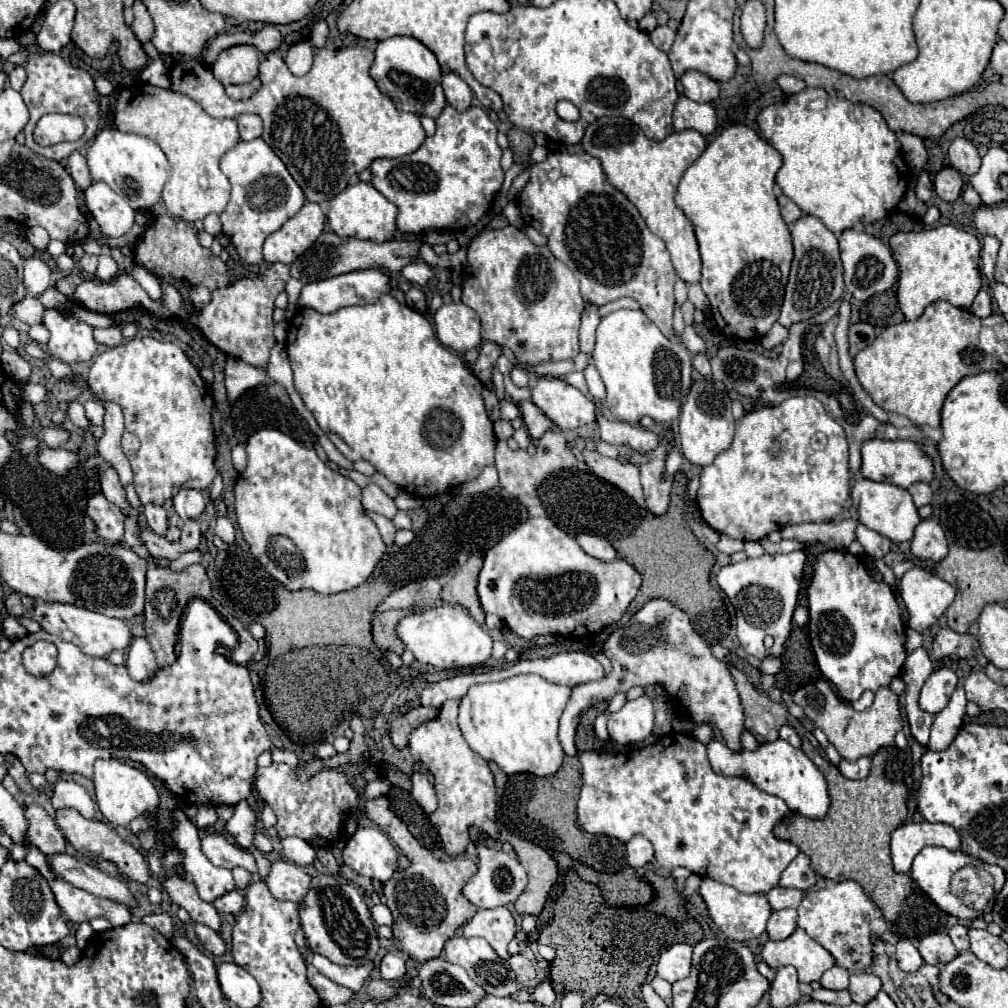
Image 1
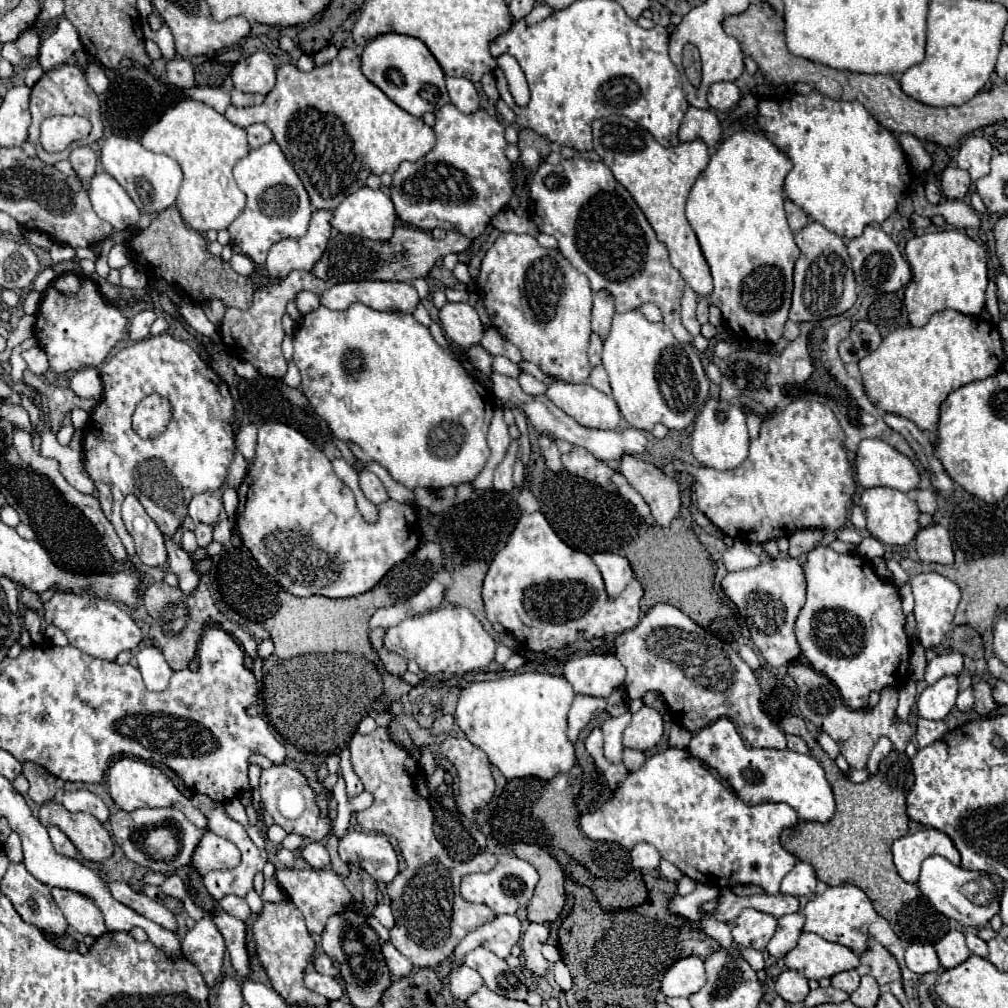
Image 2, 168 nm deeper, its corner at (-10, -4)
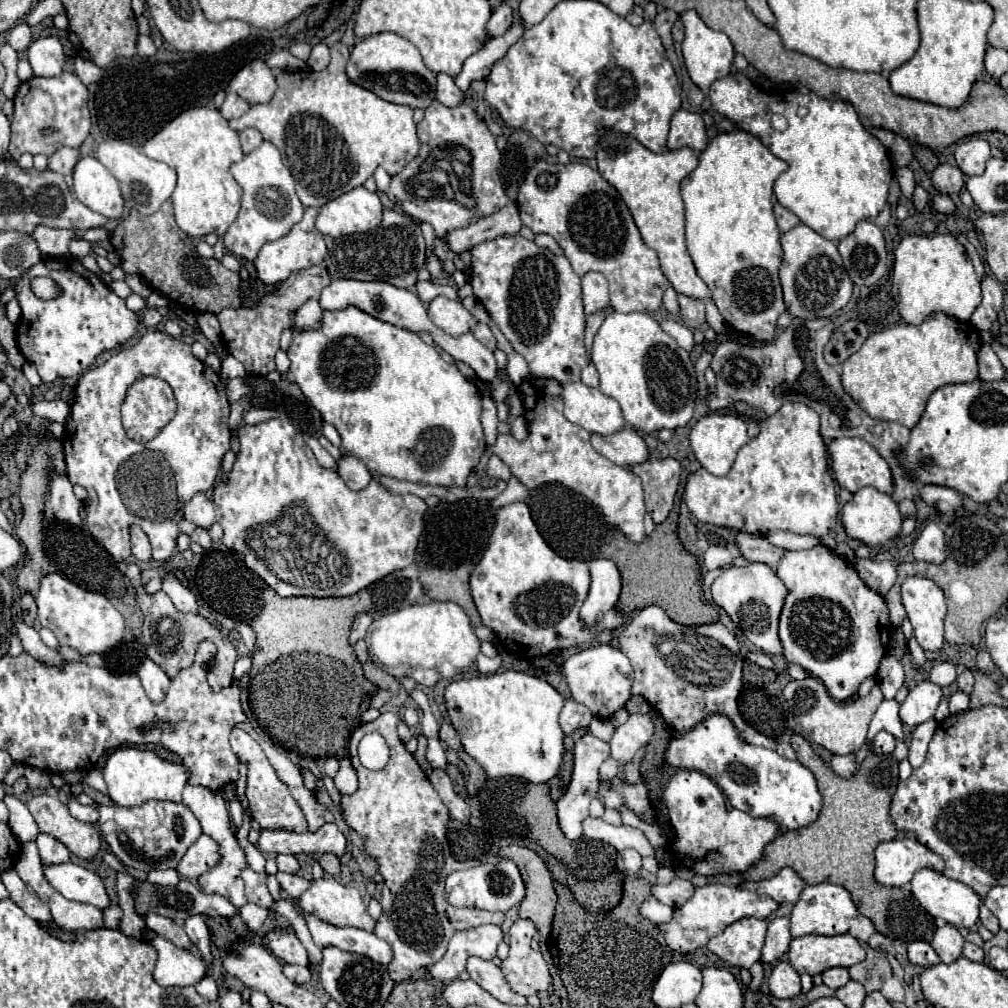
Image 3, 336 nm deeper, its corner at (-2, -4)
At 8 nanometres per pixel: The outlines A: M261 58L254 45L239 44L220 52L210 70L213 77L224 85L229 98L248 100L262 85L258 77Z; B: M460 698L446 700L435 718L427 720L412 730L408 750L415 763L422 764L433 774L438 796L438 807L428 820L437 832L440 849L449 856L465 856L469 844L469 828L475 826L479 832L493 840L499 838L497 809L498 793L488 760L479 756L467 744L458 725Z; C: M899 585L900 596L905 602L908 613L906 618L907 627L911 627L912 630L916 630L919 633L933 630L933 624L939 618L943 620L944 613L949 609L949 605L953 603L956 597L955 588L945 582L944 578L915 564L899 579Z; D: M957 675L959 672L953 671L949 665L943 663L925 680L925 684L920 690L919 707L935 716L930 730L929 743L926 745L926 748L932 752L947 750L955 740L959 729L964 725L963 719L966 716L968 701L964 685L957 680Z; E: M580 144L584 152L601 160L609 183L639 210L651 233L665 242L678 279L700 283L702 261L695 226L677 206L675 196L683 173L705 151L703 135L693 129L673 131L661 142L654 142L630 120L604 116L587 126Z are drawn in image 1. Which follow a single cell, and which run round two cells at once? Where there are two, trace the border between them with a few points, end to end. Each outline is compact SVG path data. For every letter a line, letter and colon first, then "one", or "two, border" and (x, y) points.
A: two, border (257, 77), (255, 76), (244, 83), (228, 84), (225, 87)
B: one
C: one
D: two, border (960, 683), (950, 695), (948, 702), (934, 714)
E: one

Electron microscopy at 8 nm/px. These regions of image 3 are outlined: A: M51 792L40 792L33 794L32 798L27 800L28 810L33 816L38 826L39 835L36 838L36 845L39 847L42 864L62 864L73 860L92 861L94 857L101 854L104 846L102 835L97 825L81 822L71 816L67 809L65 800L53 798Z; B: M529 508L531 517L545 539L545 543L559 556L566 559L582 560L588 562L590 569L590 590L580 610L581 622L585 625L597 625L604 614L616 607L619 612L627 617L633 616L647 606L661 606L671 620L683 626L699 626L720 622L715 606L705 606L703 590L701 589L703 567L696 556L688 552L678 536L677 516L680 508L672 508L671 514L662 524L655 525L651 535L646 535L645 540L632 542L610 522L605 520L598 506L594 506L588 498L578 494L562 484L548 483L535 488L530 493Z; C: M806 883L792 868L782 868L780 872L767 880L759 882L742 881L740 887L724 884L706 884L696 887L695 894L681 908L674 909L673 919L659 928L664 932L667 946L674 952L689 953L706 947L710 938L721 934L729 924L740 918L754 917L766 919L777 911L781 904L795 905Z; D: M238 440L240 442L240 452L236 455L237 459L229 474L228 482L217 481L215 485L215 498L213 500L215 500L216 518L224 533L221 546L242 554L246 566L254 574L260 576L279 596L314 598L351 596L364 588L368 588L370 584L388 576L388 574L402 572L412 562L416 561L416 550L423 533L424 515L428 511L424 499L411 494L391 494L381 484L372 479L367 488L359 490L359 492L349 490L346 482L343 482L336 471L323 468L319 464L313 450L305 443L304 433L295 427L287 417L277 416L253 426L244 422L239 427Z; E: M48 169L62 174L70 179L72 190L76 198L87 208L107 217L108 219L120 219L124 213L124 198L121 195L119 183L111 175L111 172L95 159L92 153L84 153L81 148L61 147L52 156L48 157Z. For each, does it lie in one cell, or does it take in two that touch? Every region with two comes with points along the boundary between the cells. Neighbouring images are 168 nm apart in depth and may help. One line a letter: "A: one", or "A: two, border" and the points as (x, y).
A: two, border (40, 833), (45, 832), (56, 837), (73, 857)
B: two, border (589, 563), (593, 558), (606, 557), (618, 567), (621, 589), (616, 606)
C: two, border (740, 887), (769, 895), (779, 904)
D: one
E: two, border (83, 152), (75, 163), (74, 171), (70, 178)

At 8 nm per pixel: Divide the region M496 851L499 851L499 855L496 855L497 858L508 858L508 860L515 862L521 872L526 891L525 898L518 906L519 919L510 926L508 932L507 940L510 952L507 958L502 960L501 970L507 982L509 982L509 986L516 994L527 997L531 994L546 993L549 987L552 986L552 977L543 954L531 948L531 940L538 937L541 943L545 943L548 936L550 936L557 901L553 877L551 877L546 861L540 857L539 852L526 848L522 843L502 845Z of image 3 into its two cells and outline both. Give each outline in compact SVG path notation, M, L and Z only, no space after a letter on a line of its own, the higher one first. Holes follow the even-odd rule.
M509 843L509 845L502 845L502 847L497 848L496 851L499 851L499 855L496 855L497 858L508 858L508 860L515 862L515 865L519 868L521 877L524 881L526 896L518 906L518 916L521 917L521 919L532 920L538 930L537 937L541 943L545 943L552 930L552 922L554 920L557 901L553 877L551 877L549 869L547 869L546 861L540 857L537 850L526 848L522 843Z
M519 917L510 926L507 936L510 952L500 965L513 991L526 997L546 993L552 986L552 977L543 954L531 948L531 940L537 935L534 922Z

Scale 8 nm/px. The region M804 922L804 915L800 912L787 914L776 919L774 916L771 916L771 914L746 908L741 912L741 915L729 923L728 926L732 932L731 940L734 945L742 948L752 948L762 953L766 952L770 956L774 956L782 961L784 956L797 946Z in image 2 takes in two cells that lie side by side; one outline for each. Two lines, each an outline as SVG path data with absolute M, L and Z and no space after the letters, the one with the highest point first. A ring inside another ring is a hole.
M746 908L728 926L732 932L731 940L734 945L764 953L767 943L775 934L777 924L778 919L771 914Z
M800 912L778 918L777 929L767 943L765 952L782 961L784 956L797 946L804 922L804 915Z

